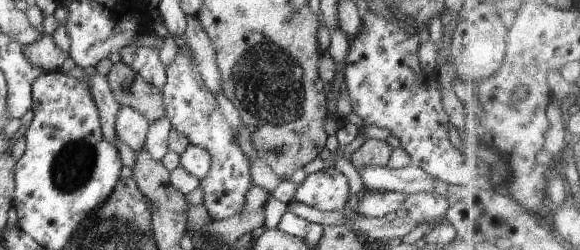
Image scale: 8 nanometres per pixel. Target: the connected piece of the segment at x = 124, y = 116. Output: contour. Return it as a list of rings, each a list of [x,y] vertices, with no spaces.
[[[128,106],[121,107],[115,120],[116,136],[128,144],[134,152],[144,148],[149,120],[137,110]]]

